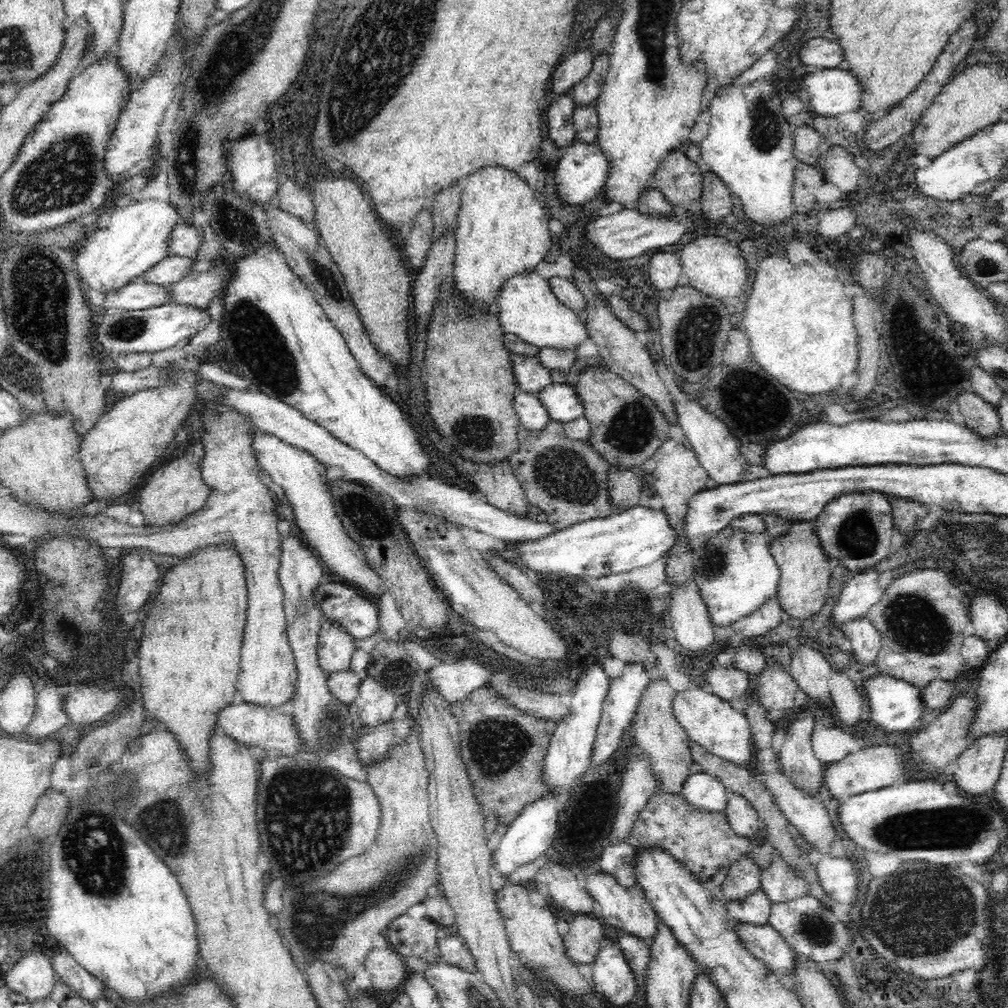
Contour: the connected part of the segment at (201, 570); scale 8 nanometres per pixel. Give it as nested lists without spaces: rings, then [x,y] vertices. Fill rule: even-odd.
[[[226,540],[224,543],[212,543],[204,545],[189,552],[188,555],[180,557],[174,566],[168,568],[168,572],[162,576],[164,584],[159,586],[159,590],[152,597],[149,609],[143,624],[143,635],[139,643],[139,671],[141,678],[142,704],[159,725],[168,725],[170,731],[174,731],[179,736],[180,744],[184,751],[188,753],[188,759],[196,768],[205,768],[207,765],[207,736],[212,728],[216,727],[215,718],[217,710],[226,703],[232,701],[232,696],[237,690],[237,676],[240,672],[239,664],[242,659],[242,648],[244,640],[244,628],[246,628],[246,616],[248,614],[248,584],[246,579],[247,564],[244,557],[236,549],[236,543]]]

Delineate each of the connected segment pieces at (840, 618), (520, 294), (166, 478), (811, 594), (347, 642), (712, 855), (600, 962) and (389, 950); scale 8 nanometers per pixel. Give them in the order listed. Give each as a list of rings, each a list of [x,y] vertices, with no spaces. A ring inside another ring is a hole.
[[[870,567],[863,571],[852,573],[846,584],[838,593],[836,608],[832,610],[836,616],[834,628],[840,628],[847,620],[861,617],[880,602],[886,593],[886,586],[880,584],[880,570]]]
[[[529,269],[511,274],[499,288],[495,309],[499,312],[501,327],[508,334],[516,334],[521,340],[539,348],[577,348],[583,344],[589,333],[570,308],[560,303],[552,293],[550,281]]]
[[[196,440],[186,446],[182,456],[156,468],[144,488],[138,492],[138,503],[136,504],[138,504],[139,512],[142,513],[144,525],[175,523],[204,506],[212,494],[212,487],[208,483],[204,483],[201,473],[204,447],[204,442]]]
[[[789,519],[785,531],[769,542],[770,552],[780,566],[779,588],[776,596],[780,599],[786,617],[804,620],[804,616],[818,612],[826,604],[826,600],[833,596],[830,577],[831,556],[820,543],[815,528],[815,519]]]
[[[325,617],[320,630],[319,657],[328,674],[350,664],[356,639],[342,623]]]
[[[660,794],[650,798],[640,812],[638,820],[630,829],[628,840],[644,850],[666,851],[678,865],[686,866],[688,872],[700,882],[712,879],[720,868],[742,858],[753,856],[760,869],[766,868],[772,858],[772,847],[768,842],[760,849],[754,849],[749,839],[738,835],[723,812],[705,812],[689,804],[681,794]]]
[[[606,942],[591,963],[594,992],[604,1004],[620,1006],[634,1000],[638,982],[619,945]]]
[[[392,946],[371,948],[363,964],[369,973],[372,991],[376,994],[394,992],[406,976],[406,957]]]

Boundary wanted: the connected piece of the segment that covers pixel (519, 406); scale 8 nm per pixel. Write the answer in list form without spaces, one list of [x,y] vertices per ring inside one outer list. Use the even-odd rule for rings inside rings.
[[[518,389],[513,407],[519,418],[519,426],[528,430],[540,430],[548,422],[549,414],[538,394]]]

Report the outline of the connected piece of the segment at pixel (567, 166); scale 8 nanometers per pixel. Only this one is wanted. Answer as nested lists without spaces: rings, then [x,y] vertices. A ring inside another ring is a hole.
[[[575,137],[562,150],[562,156],[554,172],[556,194],[566,204],[573,204],[574,206],[585,204],[602,191],[608,176],[610,176],[611,168],[612,159],[598,143],[588,143],[588,141]]]

